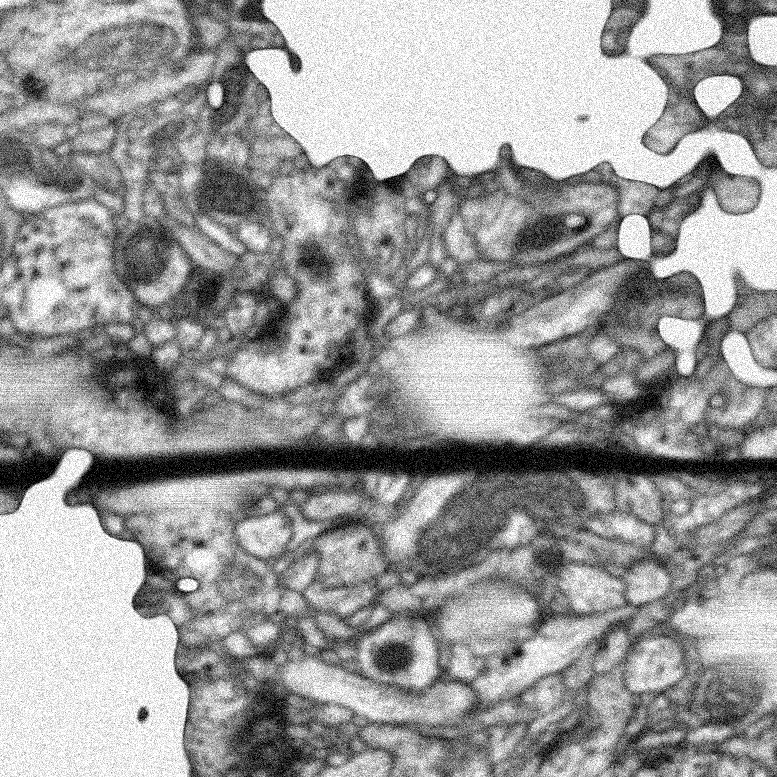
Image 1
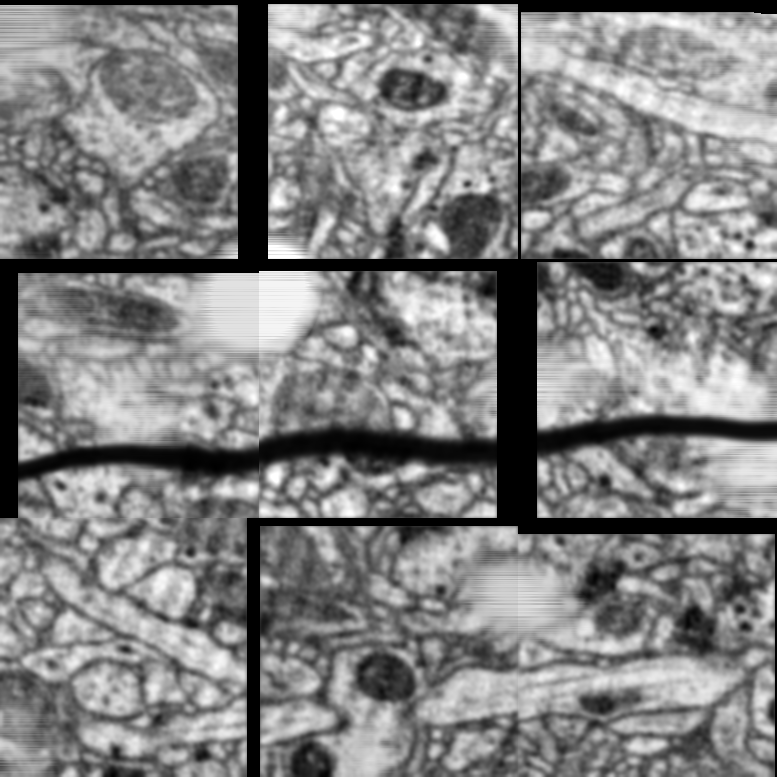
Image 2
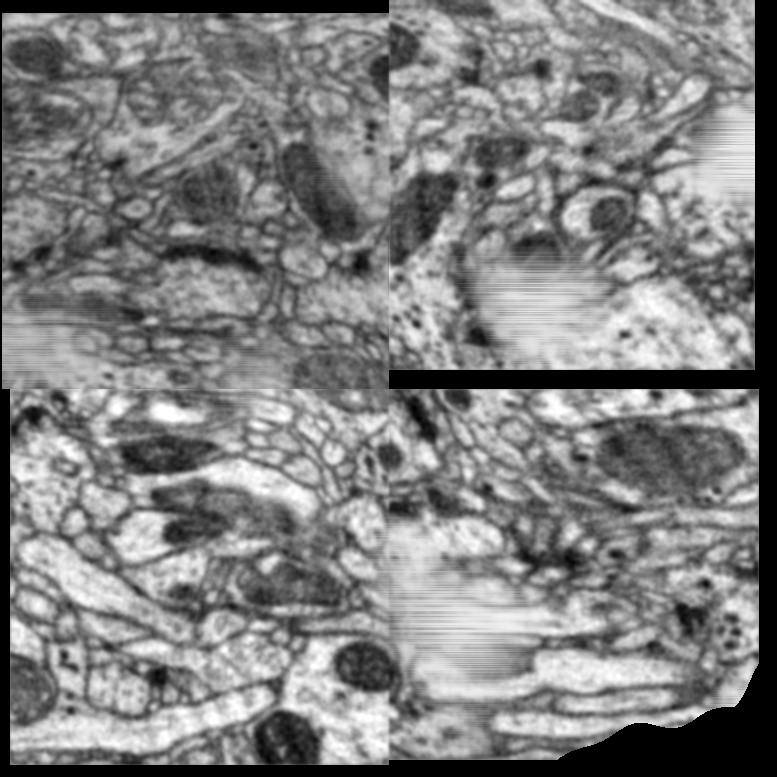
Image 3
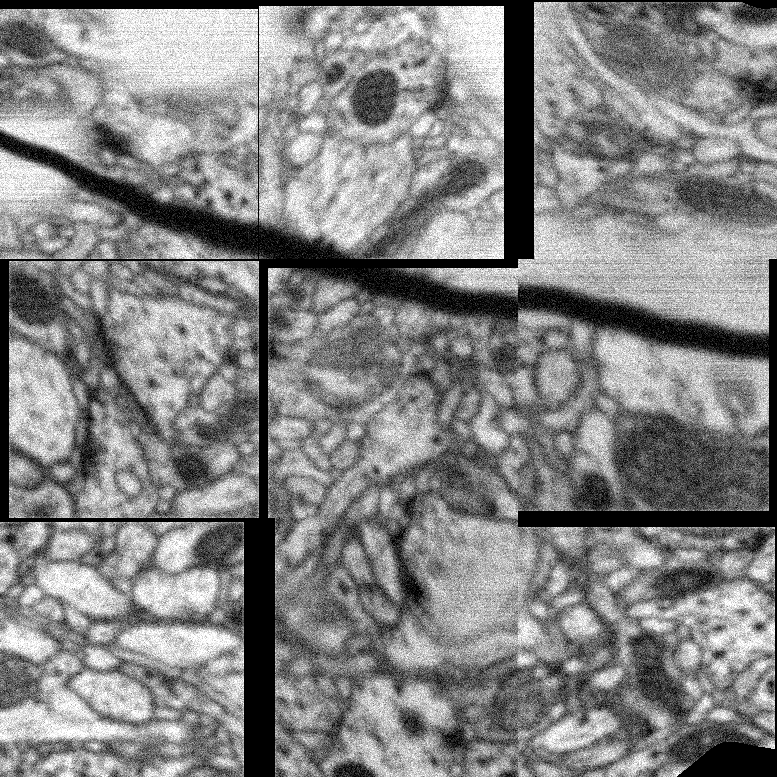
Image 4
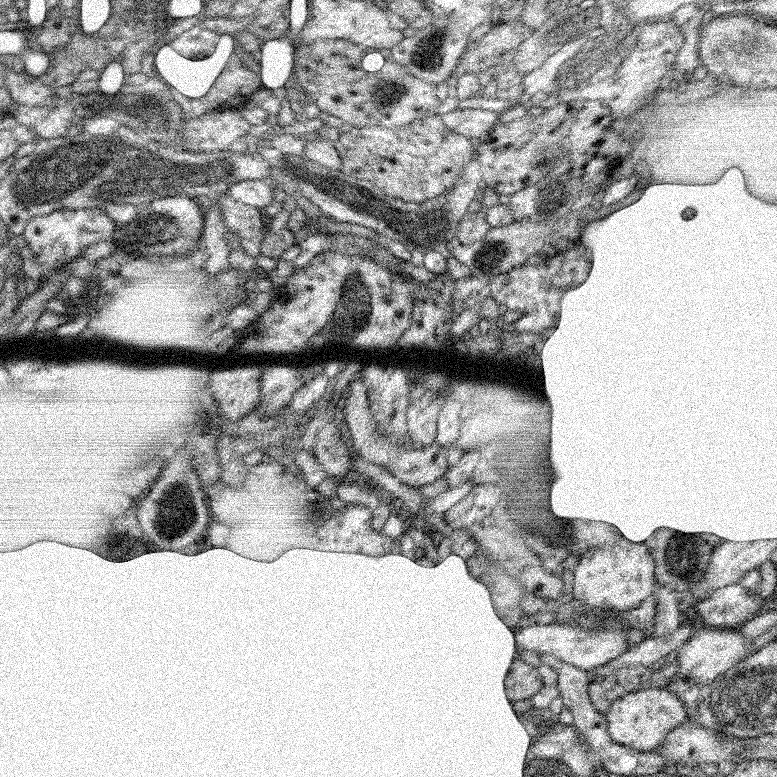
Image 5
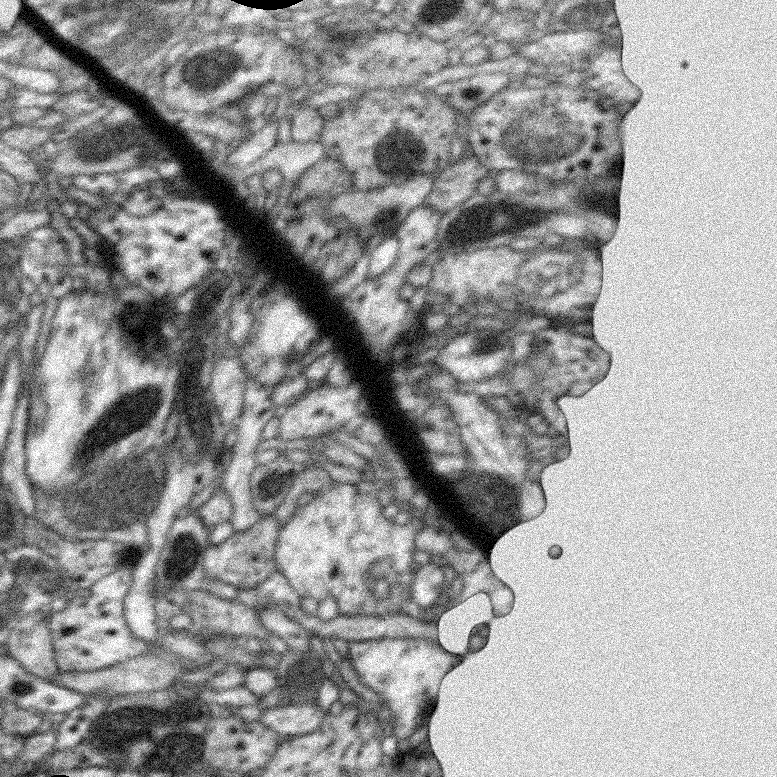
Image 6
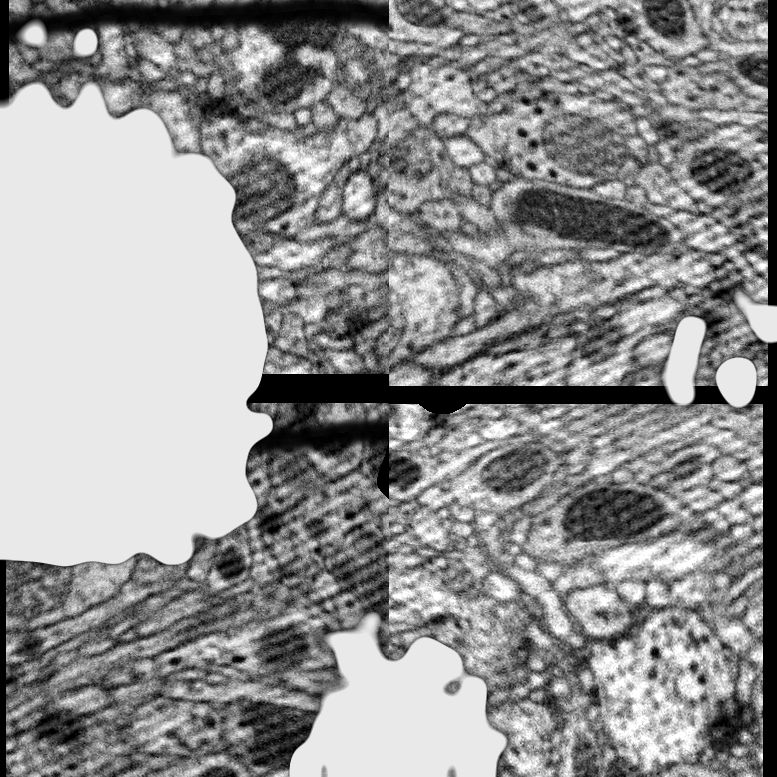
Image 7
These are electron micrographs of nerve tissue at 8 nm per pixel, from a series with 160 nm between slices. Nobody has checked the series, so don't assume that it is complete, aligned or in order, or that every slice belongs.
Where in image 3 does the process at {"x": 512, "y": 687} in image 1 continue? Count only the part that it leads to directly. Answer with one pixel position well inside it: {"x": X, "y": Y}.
{"x": 86, "y": 584}

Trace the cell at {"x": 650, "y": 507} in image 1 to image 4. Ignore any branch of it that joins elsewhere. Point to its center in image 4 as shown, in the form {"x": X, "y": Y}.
{"x": 136, "y": 548}

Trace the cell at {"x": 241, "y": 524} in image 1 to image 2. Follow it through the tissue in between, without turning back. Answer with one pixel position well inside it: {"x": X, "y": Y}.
{"x": 436, "y": 554}

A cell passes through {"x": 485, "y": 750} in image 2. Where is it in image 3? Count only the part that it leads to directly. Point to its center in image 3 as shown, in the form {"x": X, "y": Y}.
{"x": 545, "y": 723}

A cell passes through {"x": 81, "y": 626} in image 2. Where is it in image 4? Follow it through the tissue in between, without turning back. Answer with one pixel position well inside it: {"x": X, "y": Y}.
{"x": 181, "y": 645}

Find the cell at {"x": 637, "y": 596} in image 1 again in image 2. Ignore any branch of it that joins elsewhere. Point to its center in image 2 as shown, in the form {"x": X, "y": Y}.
{"x": 121, "y": 562}

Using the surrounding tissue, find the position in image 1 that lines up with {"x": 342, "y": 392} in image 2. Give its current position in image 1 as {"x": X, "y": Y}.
{"x": 399, "y": 402}

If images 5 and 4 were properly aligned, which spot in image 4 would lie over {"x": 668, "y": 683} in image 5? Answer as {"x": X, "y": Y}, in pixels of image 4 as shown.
{"x": 86, "y": 667}

